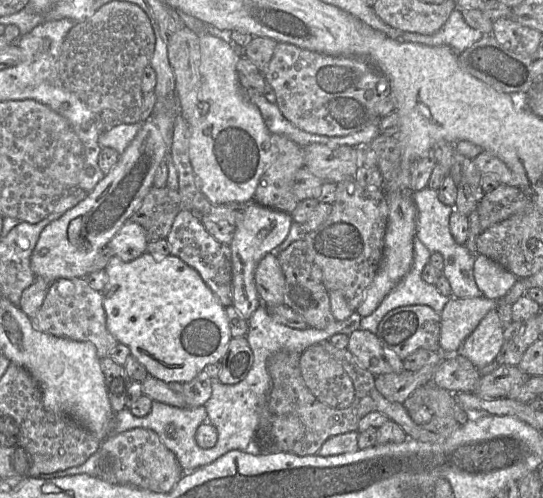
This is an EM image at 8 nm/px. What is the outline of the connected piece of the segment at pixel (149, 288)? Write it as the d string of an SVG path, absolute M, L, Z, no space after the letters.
M144 252L130 262L113 255L105 271L108 280L101 294L106 327L119 343L129 347L131 355L146 368L149 375L167 383L185 383L207 365L220 362L232 338L227 314L195 269L171 254L155 257Z

